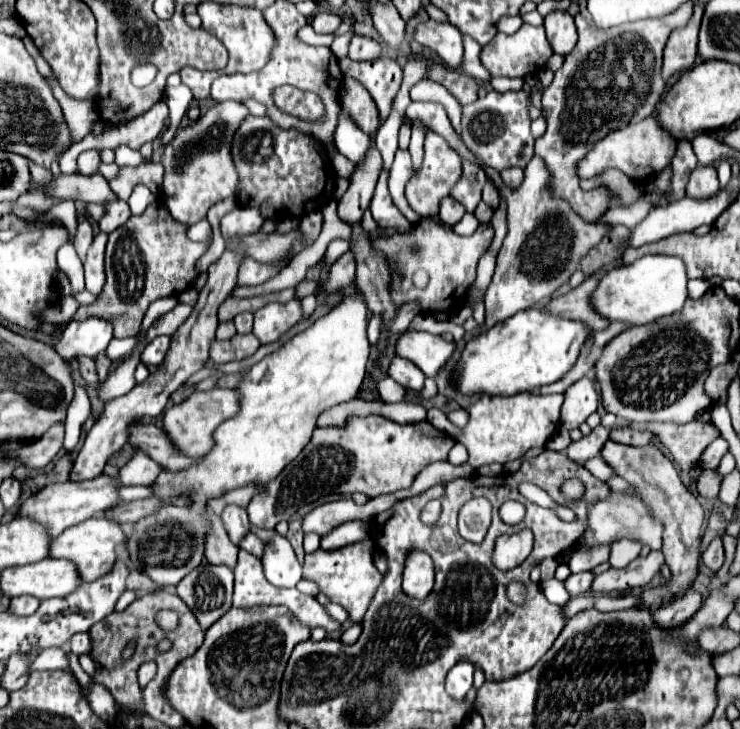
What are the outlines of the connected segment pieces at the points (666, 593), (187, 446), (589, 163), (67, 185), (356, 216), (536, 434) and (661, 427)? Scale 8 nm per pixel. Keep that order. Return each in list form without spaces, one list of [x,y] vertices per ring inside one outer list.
[[[607,441],[601,449],[601,457],[605,463],[615,471],[615,475],[623,477],[625,481],[633,483],[637,489],[641,489],[643,499],[653,507],[653,513],[663,521],[663,555],[671,569],[671,581],[659,589],[647,589],[643,595],[641,605],[661,605],[663,601],[669,601],[679,591],[685,591],[691,587],[693,579],[697,577],[699,569],[699,533],[703,527],[703,509],[695,495],[689,493],[689,489],[683,485],[675,465],[655,447],[629,447],[629,445],[617,445],[615,441]]]
[[[211,389],[211,391],[193,391],[183,403],[173,405],[167,409],[163,417],[165,431],[173,439],[173,443],[189,457],[203,457],[213,449],[213,431],[217,425],[227,421],[227,417],[233,417],[241,409],[239,391],[235,389]]]
[[[651,115],[645,121],[629,123],[623,129],[611,131],[603,141],[597,141],[597,145],[589,151],[589,155],[579,163],[577,171],[579,177],[583,179],[583,177],[593,177],[607,167],[617,167],[623,173],[627,173],[631,179],[647,179],[671,163],[675,147],[677,141],[673,139],[673,135],[667,133],[667,129],[663,129],[659,121]]]
[[[99,173],[83,177],[83,175],[59,175],[53,179],[53,187],[47,189],[49,195],[63,199],[77,199],[83,203],[103,203],[115,199],[115,193],[109,189],[107,179]]]
[[[377,133],[369,135],[371,147],[367,149],[363,161],[357,163],[353,177],[351,177],[351,185],[345,191],[345,195],[339,199],[337,213],[343,221],[349,221],[349,223],[361,221],[361,215],[369,207],[369,201],[373,197],[373,191],[375,191],[375,185],[381,173],[381,165],[383,165],[381,153],[375,147],[375,135]]]
[[[481,393],[479,399],[467,407],[469,413],[469,421],[467,425],[461,429],[461,435],[455,437],[455,441],[459,441],[461,445],[465,445],[465,449],[469,451],[469,465],[479,469],[481,465],[489,465],[489,463],[509,463],[515,459],[521,459],[531,447],[543,447],[549,437],[555,433],[557,425],[559,425],[559,413],[561,413],[561,405],[563,405],[563,395],[561,399],[555,399],[555,395],[539,395],[539,393],[515,393],[515,395],[487,395]]]
[[[695,419],[695,421],[689,421],[689,423],[645,423],[645,425],[629,425],[629,427],[637,427],[637,429],[649,429],[659,445],[669,453],[669,457],[679,465],[679,469],[683,473],[689,473],[693,471],[697,465],[699,465],[699,459],[701,459],[701,453],[707,449],[707,445],[717,439],[721,433],[719,429],[709,423],[709,421],[701,421],[701,419]]]

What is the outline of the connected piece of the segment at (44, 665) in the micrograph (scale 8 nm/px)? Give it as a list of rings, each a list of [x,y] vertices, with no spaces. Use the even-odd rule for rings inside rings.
[[[45,649],[37,655],[37,659],[33,661],[33,669],[65,669],[69,671],[67,665],[67,653],[63,649]]]

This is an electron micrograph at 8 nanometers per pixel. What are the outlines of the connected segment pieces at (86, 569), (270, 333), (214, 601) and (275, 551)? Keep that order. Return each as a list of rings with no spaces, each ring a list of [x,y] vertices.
[[[93,517],[89,521],[83,521],[81,525],[65,529],[53,543],[51,543],[51,557],[57,559],[69,559],[79,567],[79,573],[83,581],[95,581],[97,577],[103,577],[113,569],[117,559],[117,547],[125,545],[127,537],[123,529],[117,525],[117,521],[107,517]]]
[[[291,299],[289,303],[269,303],[267,307],[255,313],[253,335],[261,343],[273,343],[291,327],[295,327],[303,317],[301,303]]]
[[[203,561],[181,579],[177,595],[187,603],[205,631],[231,607],[233,571],[225,565],[209,565]]]
[[[281,535],[265,543],[261,563],[265,577],[275,587],[295,587],[303,579],[303,567],[291,551],[291,543]]]

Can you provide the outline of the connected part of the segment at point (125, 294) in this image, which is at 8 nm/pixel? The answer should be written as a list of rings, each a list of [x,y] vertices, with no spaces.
[[[155,201],[139,217],[129,217],[127,223],[109,233],[105,251],[105,287],[95,303],[82,305],[72,320],[83,321],[101,315],[111,317],[115,337],[135,337],[149,303],[189,289],[195,279],[195,263],[209,249],[209,243],[189,241],[185,229],[185,225],[169,217],[169,211],[161,201]]]

